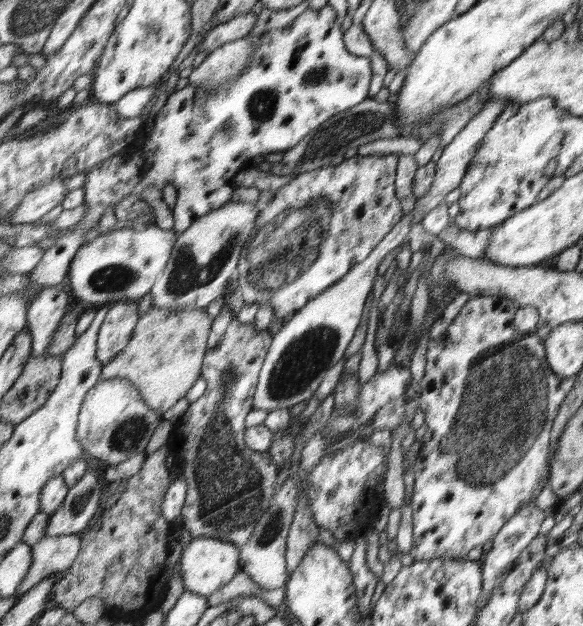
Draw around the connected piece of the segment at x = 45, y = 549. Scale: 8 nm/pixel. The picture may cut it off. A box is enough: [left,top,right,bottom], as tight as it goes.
[16,533,81,597]

